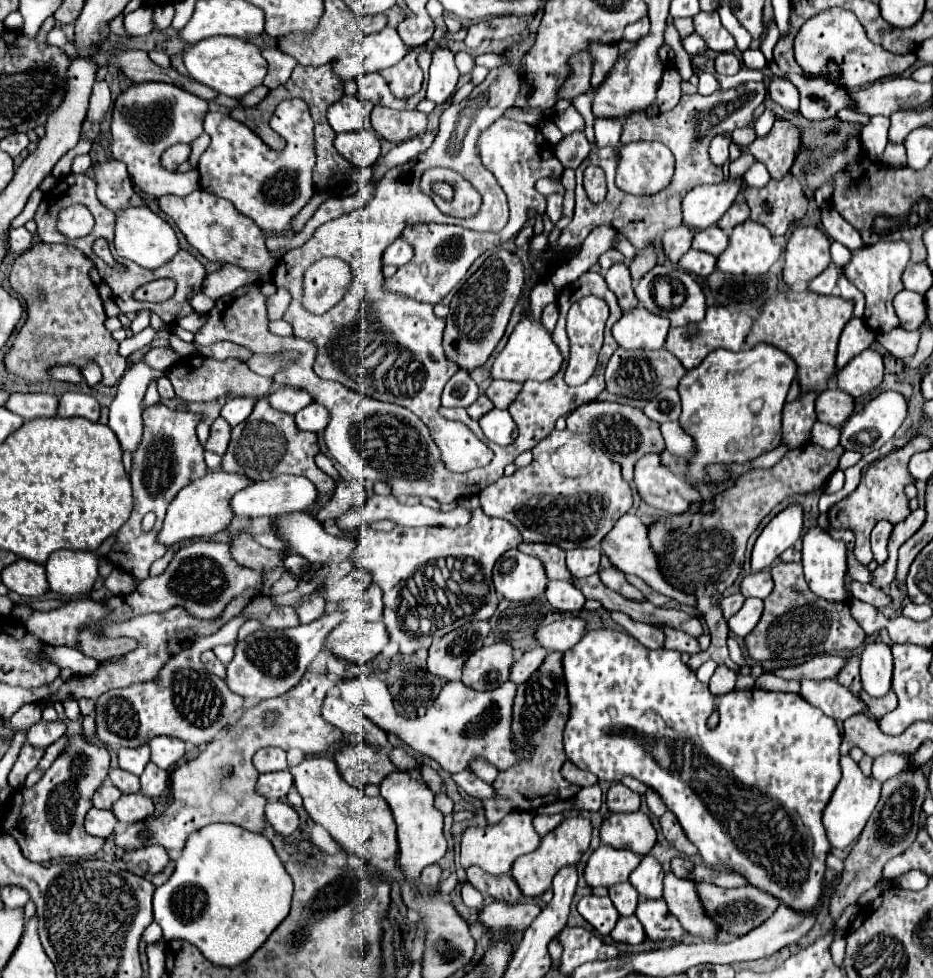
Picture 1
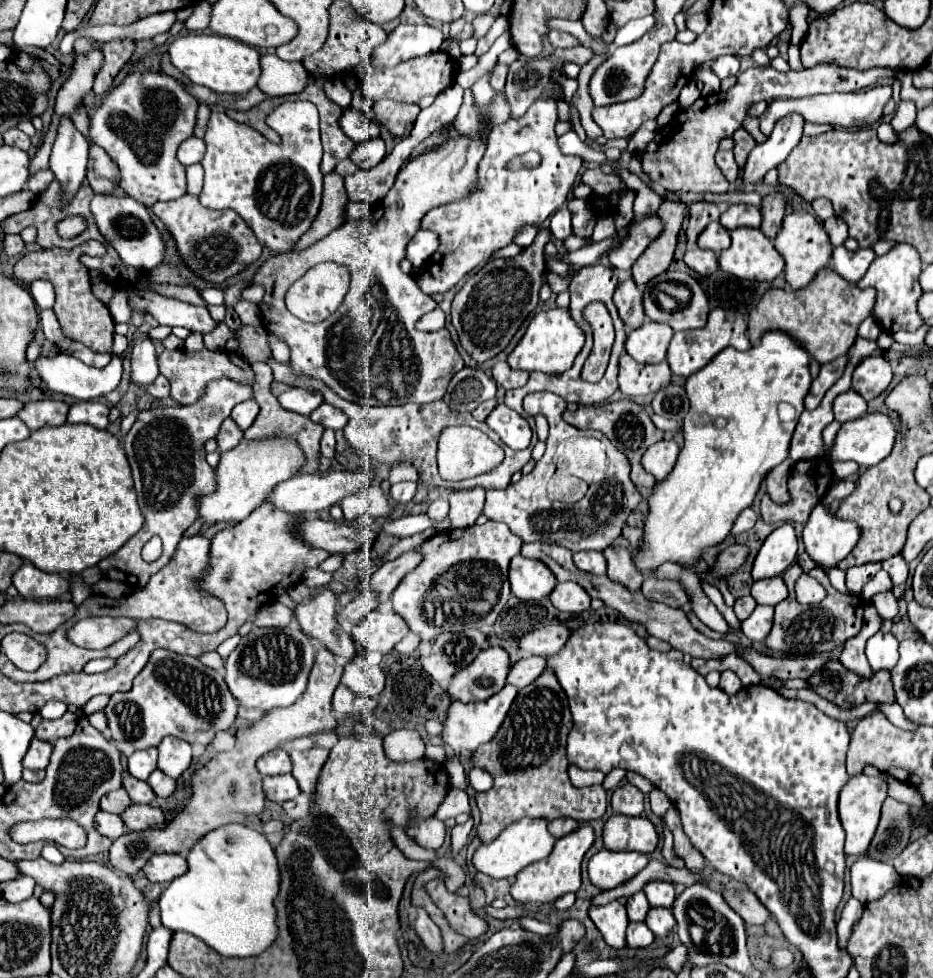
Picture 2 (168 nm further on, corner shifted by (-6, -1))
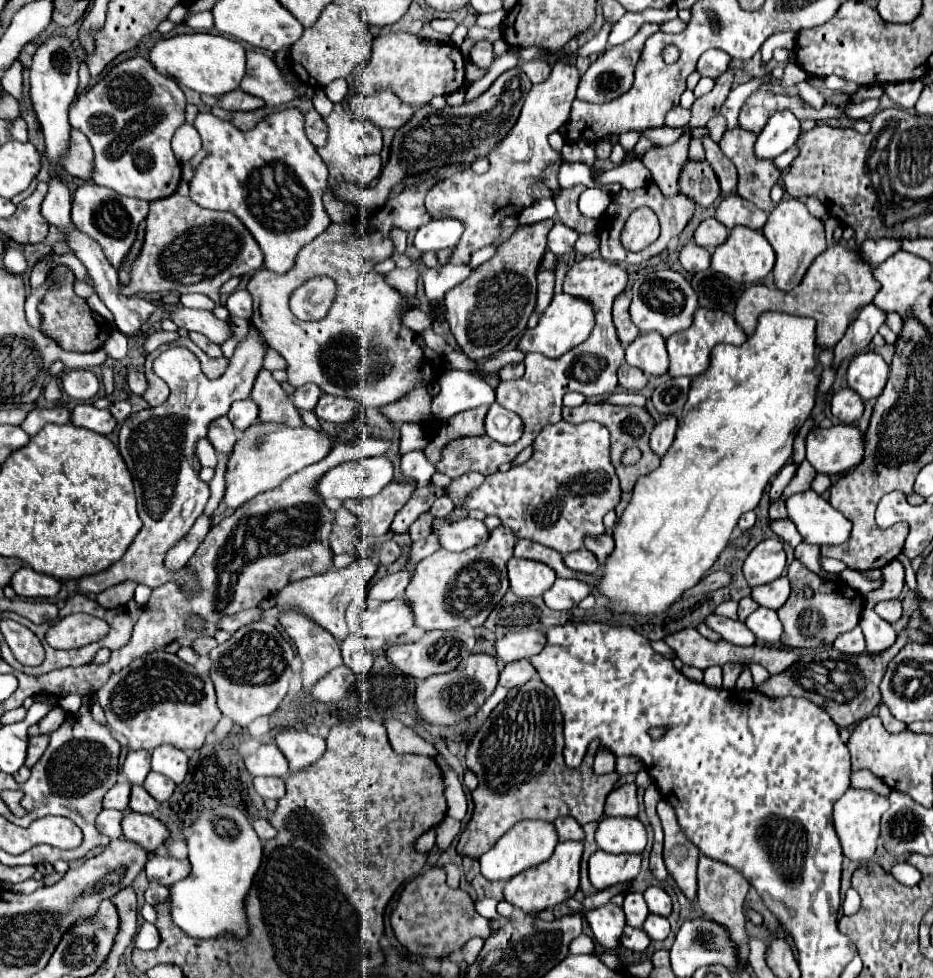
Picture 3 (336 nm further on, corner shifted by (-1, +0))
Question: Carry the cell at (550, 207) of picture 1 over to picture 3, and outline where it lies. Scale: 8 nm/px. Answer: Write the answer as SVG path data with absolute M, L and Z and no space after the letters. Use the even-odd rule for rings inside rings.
M555 221L555 227L549 231L549 243L547 245L557 257L561 257L561 255L573 251L573 245L575 245L577 237L579 235L573 229L563 225L561 221Z

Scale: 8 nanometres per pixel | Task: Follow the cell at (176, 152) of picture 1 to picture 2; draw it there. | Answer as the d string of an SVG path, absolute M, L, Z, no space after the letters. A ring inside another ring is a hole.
M190 136L188 140L184 140L178 148L178 160L184 164L184 166L190 166L190 164L196 164L202 160L204 156L204 150L206 150L206 144L202 138L196 138L196 136Z

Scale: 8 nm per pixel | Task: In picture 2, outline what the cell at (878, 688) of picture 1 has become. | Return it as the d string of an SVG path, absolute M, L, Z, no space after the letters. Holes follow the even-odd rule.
M876 632L866 644L866 656L872 670L892 670L898 662L898 640L890 632Z

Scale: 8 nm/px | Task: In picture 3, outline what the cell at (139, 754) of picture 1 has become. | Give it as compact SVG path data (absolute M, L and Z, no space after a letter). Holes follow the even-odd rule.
M139 749L139 751L129 751L127 753L127 759L123 763L123 773L127 775L127 779L131 783L141 785L149 771L151 771L151 753L149 751Z

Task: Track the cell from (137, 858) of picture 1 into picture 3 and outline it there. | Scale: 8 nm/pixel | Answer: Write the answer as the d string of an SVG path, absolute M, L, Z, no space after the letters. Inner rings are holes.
M151 855L147 865L145 865L145 873L147 879L151 883L159 883L165 887L171 887L175 881L181 881L189 875L189 861L187 859L173 859L173 857L159 857L159 855Z

